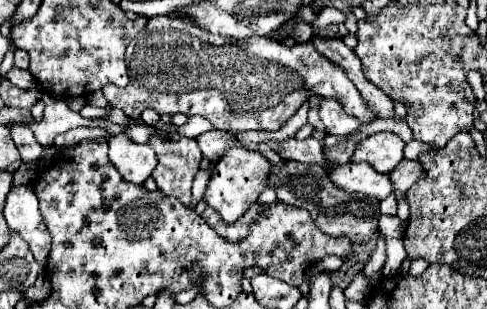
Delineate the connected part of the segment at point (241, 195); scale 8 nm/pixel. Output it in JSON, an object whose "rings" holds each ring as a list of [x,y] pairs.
{"rings":[[[230,147],[224,157],[214,165],[208,189],[204,199],[210,207],[214,207],[226,223],[234,223],[244,211],[258,199],[258,195],[266,189],[266,173],[270,173],[270,161],[260,151],[248,151],[244,147]]]}

